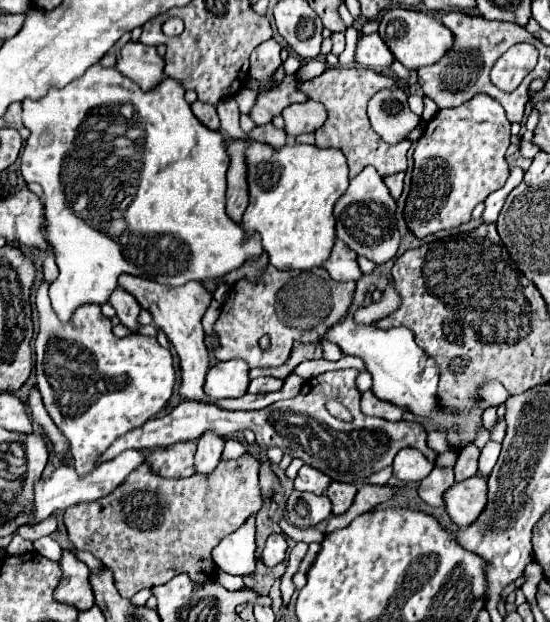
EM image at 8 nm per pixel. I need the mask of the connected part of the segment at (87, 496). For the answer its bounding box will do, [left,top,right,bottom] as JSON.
[35,450,151,522]

